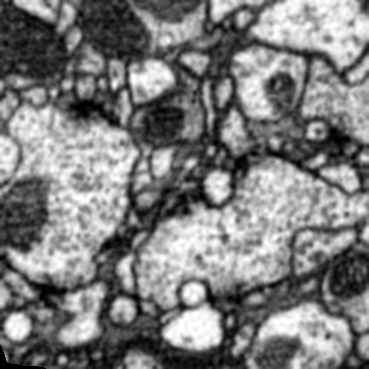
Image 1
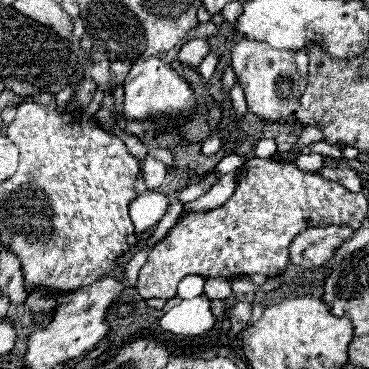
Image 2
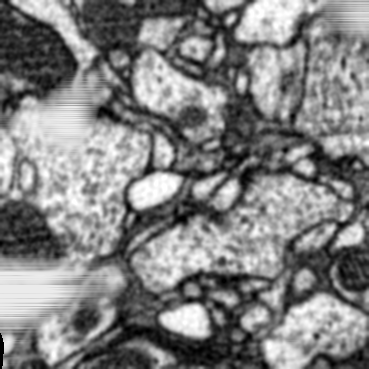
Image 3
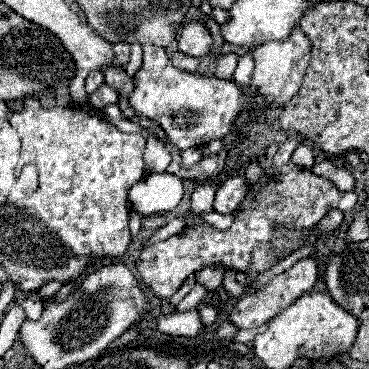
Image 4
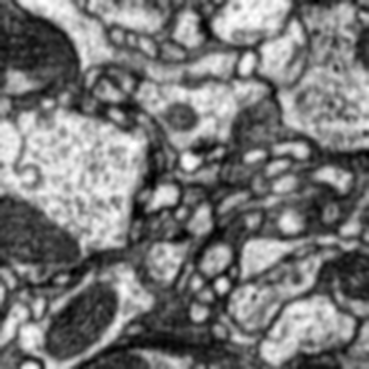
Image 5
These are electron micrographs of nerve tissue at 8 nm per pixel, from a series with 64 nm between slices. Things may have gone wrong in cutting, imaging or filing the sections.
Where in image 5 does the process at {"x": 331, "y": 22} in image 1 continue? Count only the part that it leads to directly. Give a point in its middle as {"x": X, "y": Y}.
{"x": 244, "y": 22}

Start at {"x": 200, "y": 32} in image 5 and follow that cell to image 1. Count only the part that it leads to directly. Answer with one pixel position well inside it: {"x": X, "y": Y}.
{"x": 198, "y": 62}

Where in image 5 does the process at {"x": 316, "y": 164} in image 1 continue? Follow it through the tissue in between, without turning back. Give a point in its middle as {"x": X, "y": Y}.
{"x": 298, "y": 150}

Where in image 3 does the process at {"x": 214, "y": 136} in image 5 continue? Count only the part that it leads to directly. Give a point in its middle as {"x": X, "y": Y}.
{"x": 198, "y": 110}

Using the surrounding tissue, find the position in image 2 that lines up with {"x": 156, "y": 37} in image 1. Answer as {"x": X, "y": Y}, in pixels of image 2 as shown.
{"x": 157, "y": 40}

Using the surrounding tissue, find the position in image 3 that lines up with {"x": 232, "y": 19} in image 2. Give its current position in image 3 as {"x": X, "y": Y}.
{"x": 238, "y": 26}

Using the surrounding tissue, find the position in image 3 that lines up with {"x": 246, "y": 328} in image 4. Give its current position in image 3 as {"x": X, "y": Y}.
{"x": 253, "y": 329}

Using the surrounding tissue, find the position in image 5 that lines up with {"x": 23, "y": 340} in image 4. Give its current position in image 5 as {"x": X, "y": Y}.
{"x": 23, "y": 343}

